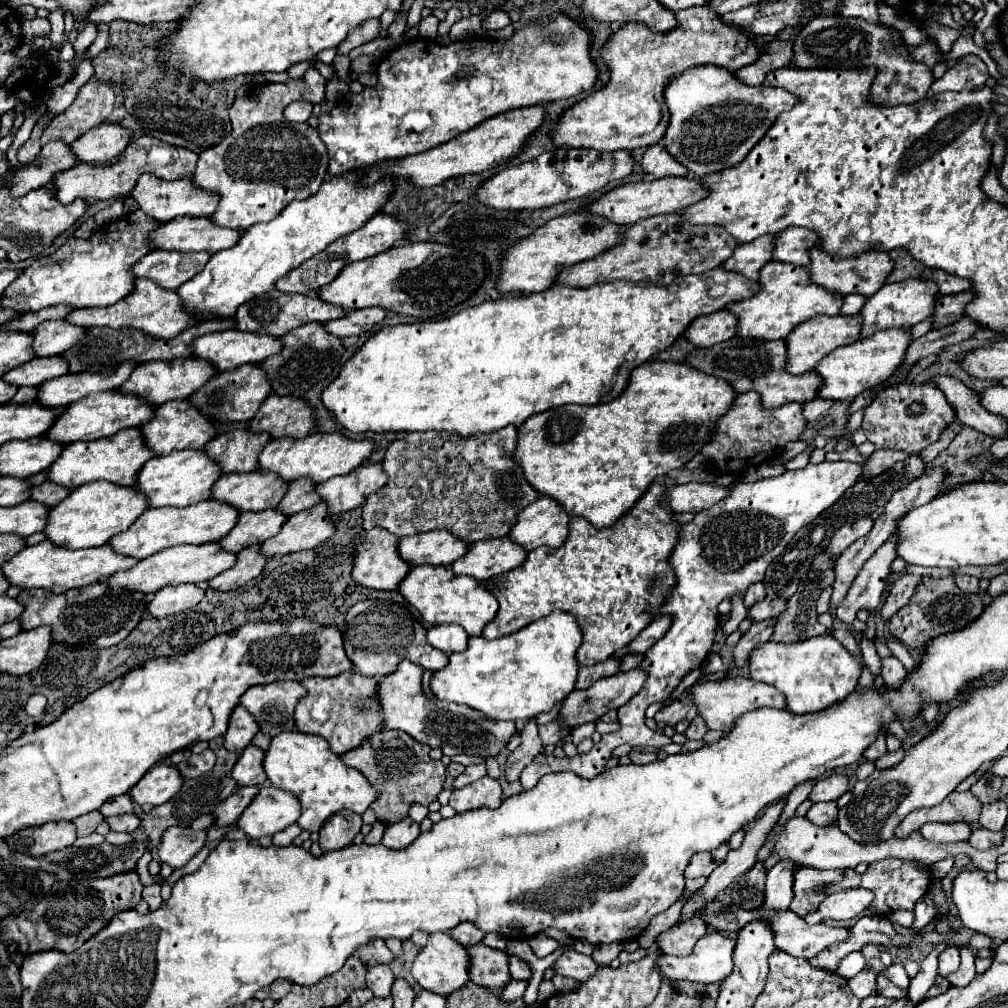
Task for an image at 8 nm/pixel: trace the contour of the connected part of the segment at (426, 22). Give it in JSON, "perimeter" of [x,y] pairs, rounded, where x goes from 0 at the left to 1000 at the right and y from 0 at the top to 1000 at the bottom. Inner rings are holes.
{"perimeter":[[[424,17],[424,19],[418,19],[416,23],[416,35],[422,37],[422,39],[432,39],[434,35],[434,23],[436,19],[434,17]]]}

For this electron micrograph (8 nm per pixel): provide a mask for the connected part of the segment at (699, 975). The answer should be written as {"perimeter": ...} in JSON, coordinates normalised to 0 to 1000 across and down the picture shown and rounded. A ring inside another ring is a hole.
{"perimeter":[[[717,926],[695,930],[682,949],[660,947],[654,951],[658,971],[684,971],[689,975],[711,975],[727,963],[729,934]]]}

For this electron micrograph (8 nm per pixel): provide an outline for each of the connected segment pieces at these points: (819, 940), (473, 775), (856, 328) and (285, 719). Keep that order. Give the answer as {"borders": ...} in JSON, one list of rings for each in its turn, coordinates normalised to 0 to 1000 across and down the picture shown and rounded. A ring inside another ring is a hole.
{"borders":[[[[779,904],[775,910],[767,910],[767,926],[771,926],[771,941],[799,951],[805,951],[816,941],[844,930],[842,922],[836,920],[822,920],[818,916],[803,920],[787,904]]],[[[465,759],[455,771],[449,773],[449,783],[457,783],[457,781],[465,779],[465,777],[477,773],[481,767],[483,767],[483,765],[481,765],[481,759]]],[[[811,313],[807,316],[803,316],[803,318],[797,318],[795,322],[791,322],[783,330],[783,334],[779,334],[779,344],[781,344],[781,362],[779,362],[779,366],[783,370],[787,370],[787,372],[805,368],[826,346],[850,338],[852,328],[854,328],[854,313],[846,313],[846,314]]],[[[273,676],[251,680],[239,691],[239,699],[251,709],[263,729],[275,729],[293,721],[291,705],[299,689],[303,689],[303,682],[297,676]]]]}

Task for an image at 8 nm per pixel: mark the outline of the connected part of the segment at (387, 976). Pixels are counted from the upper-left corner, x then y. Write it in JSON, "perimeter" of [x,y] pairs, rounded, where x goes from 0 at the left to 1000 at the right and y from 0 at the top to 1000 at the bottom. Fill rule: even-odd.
{"perimeter":[[[374,957],[364,961],[364,979],[372,985],[372,989],[386,989],[390,975],[392,967],[386,957]]]}

